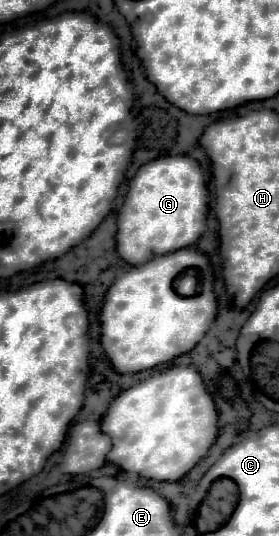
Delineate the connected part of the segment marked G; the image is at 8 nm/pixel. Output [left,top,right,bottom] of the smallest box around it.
[117,156,209,264]

